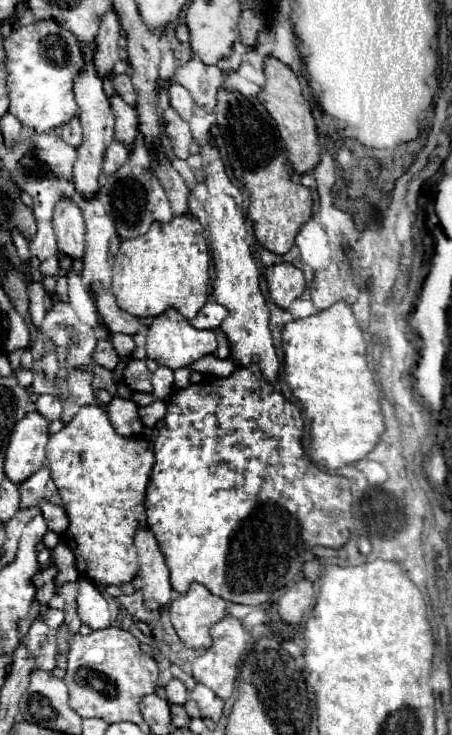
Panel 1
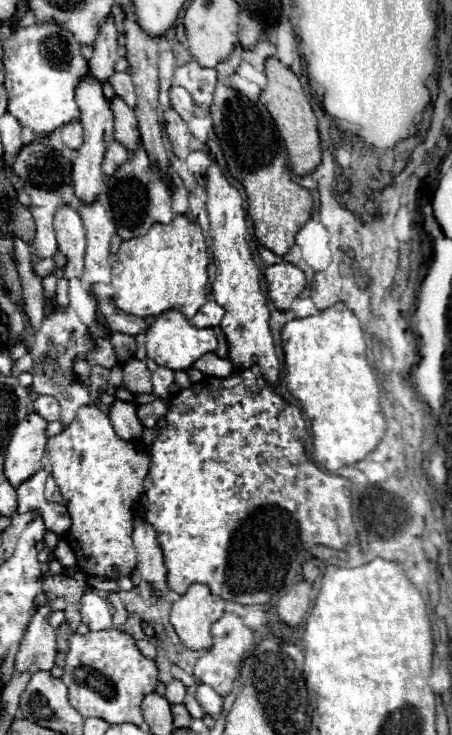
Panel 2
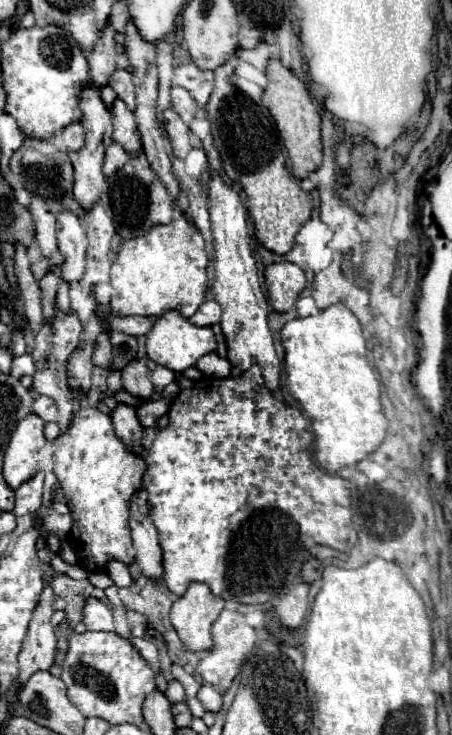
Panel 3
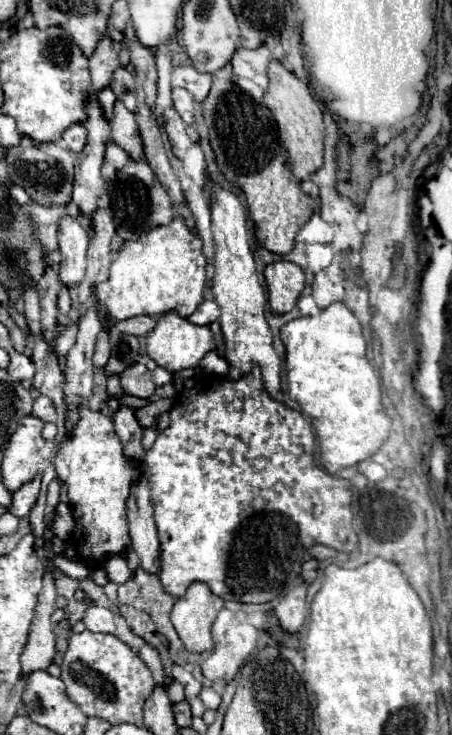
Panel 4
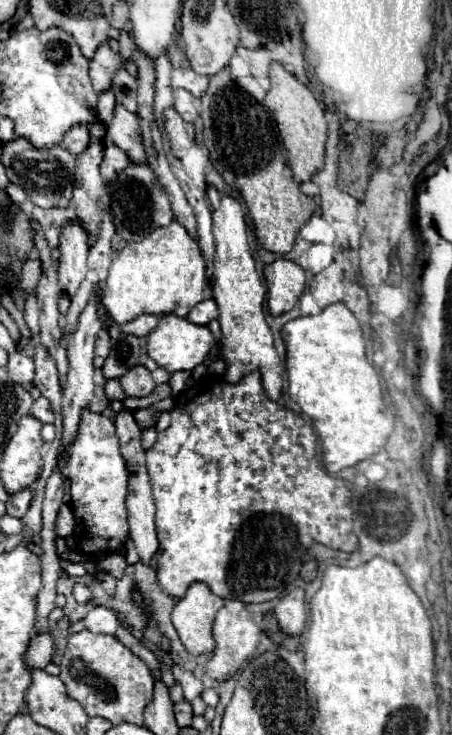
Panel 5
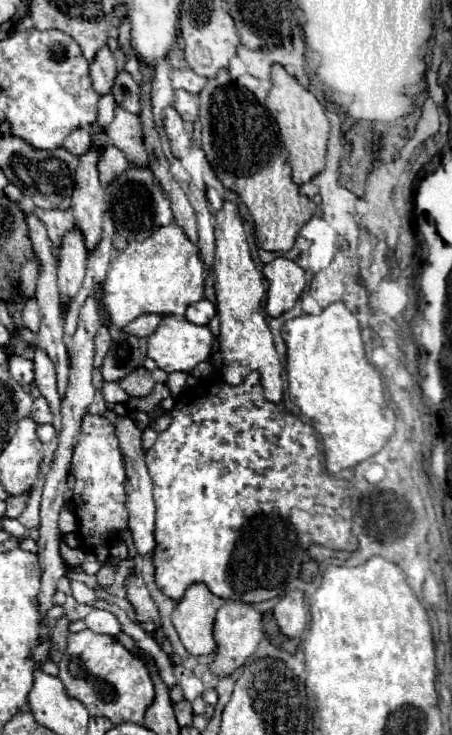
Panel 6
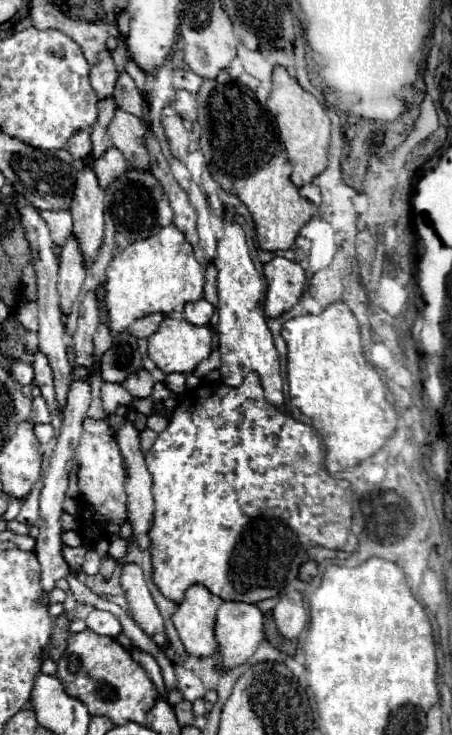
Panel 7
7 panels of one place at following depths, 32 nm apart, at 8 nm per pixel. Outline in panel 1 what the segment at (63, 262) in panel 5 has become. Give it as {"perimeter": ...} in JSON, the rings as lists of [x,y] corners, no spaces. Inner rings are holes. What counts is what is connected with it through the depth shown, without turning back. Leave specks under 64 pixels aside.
{"perimeter":[[[64,198],[54,210],[54,232],[58,238],[58,250],[72,260],[66,276],[82,274],[84,256],[84,220],[80,208],[72,200]]]}

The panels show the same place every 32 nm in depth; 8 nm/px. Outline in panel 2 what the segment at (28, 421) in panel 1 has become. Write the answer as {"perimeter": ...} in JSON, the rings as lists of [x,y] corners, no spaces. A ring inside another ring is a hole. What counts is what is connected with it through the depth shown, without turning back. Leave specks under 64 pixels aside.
{"perimeter":[[[32,412],[14,428],[4,456],[4,476],[14,488],[40,470],[42,454],[48,442],[44,432],[46,424],[48,422],[42,416]]]}

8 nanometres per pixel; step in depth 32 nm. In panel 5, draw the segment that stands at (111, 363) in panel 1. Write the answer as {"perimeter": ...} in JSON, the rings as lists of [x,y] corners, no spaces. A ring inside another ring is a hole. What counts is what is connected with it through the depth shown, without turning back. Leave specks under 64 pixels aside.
{"perimeter":[[[102,328],[96,336],[96,352],[94,352],[94,366],[96,368],[102,368],[108,352],[110,352],[110,334],[106,328]]]}

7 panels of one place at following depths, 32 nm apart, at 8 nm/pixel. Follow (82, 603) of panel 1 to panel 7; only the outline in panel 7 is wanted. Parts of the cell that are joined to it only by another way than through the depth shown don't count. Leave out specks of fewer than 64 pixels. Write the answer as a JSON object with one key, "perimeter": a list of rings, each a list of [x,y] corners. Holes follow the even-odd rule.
{"perimeter":[[[94,610],[86,618],[86,624],[96,634],[104,634],[104,636],[112,636],[112,638],[118,638],[122,634],[122,624],[120,624],[120,620],[112,612]]]}

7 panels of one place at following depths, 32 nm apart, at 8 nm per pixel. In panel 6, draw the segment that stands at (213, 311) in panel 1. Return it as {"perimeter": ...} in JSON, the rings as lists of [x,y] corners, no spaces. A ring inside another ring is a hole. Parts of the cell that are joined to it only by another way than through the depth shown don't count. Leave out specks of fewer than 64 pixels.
{"perimeter":[[[200,300],[200,302],[190,304],[190,306],[186,308],[184,318],[186,318],[188,322],[192,322],[192,324],[206,326],[206,324],[214,318],[214,314],[216,314],[216,306],[214,306],[212,302],[208,302],[208,300]]]}

